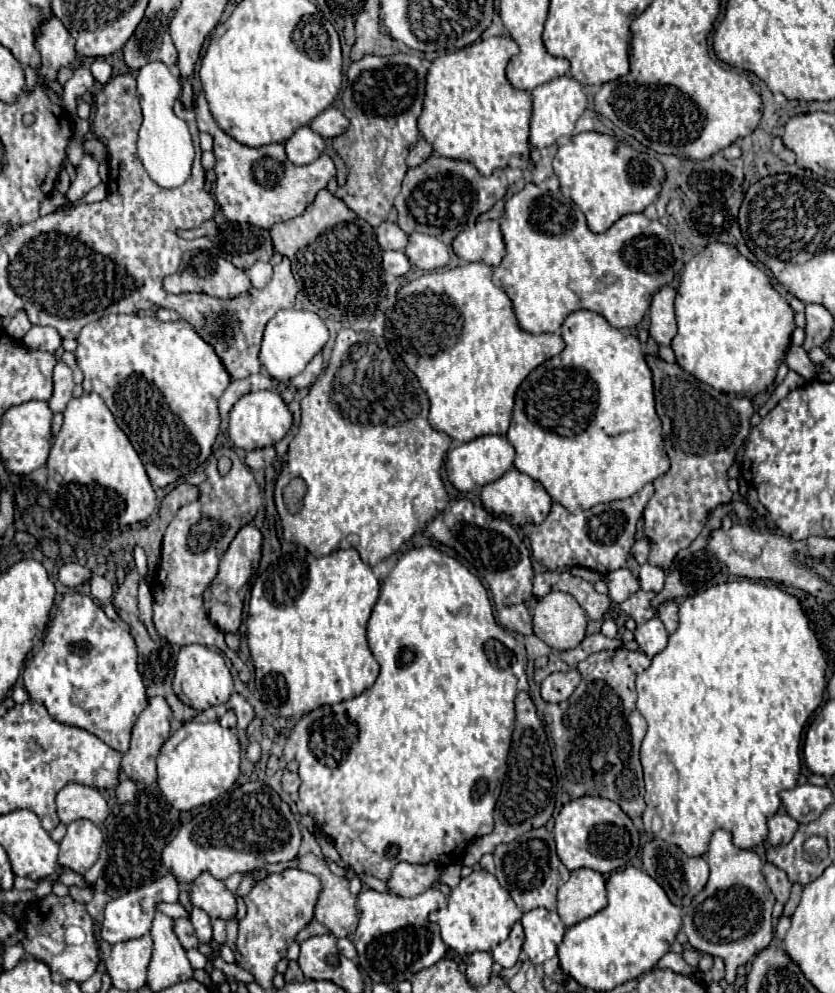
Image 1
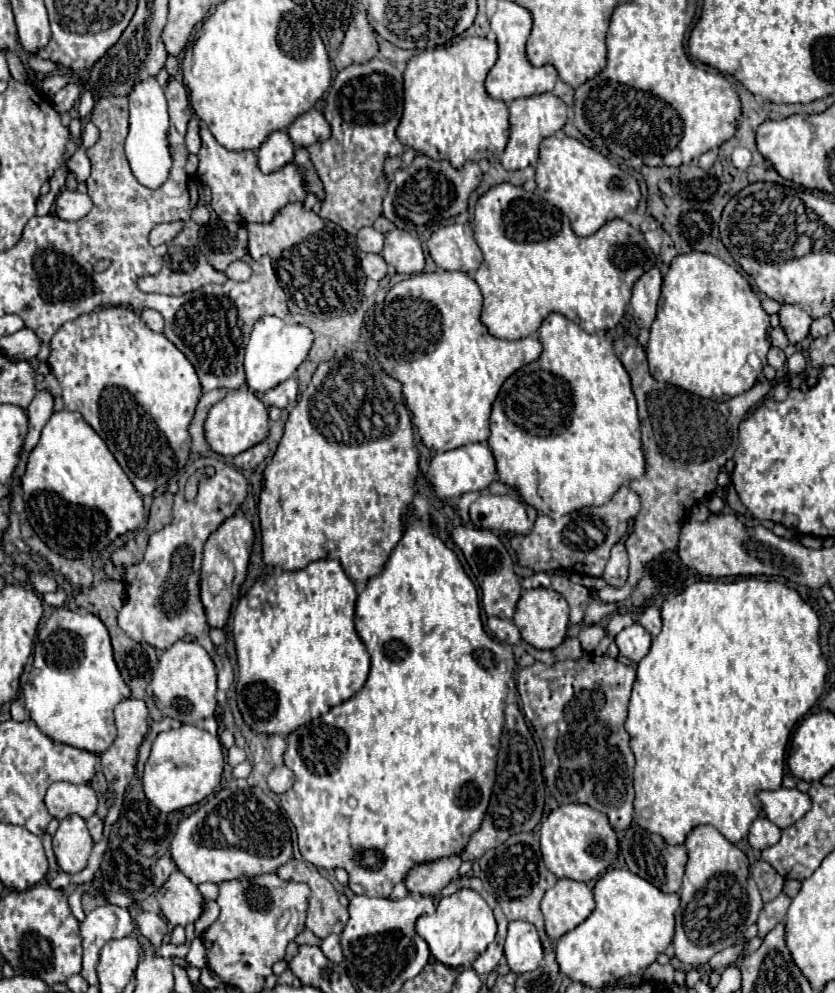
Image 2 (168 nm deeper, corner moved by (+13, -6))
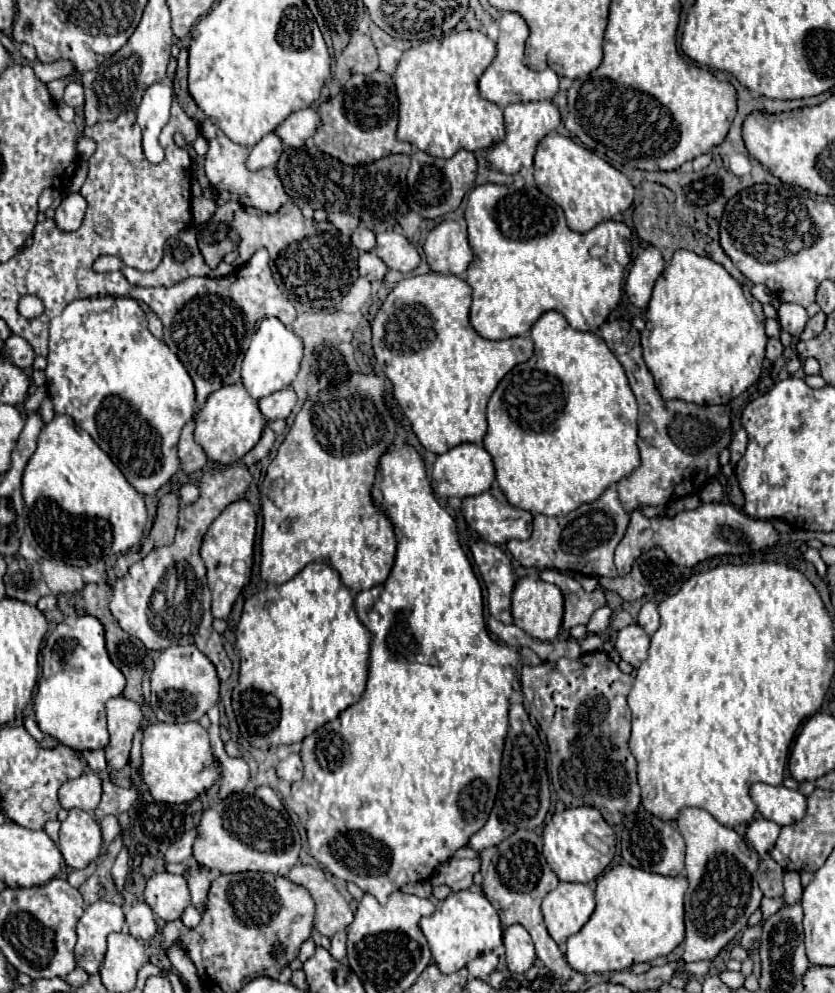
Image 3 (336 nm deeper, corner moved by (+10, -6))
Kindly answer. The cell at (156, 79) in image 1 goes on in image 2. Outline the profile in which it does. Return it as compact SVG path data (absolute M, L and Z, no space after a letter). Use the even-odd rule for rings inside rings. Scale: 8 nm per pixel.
M150 77L132 89L132 93L128 95L128 101L130 101L130 133L126 139L126 157L132 167L134 177L142 185L156 189L168 179L168 173L172 167L172 157L170 157L168 141L166 141L168 105L166 105L164 89L154 77Z

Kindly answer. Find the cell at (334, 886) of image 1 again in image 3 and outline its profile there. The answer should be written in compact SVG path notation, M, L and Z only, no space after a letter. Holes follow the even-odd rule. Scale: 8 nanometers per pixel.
M295 865L287 879L309 889L315 899L315 929L321 935L333 937L337 931L345 931L353 921L353 911L337 887L325 877L325 873L311 865Z

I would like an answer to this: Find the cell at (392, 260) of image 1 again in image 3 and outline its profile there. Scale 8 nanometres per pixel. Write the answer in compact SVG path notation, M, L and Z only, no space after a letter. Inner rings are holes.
M369 251L359 257L359 273L369 281L381 281L387 275L387 265L373 251Z

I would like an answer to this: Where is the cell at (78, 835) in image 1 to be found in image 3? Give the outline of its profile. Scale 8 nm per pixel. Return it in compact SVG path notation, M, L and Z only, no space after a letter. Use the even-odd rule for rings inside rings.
M71 809L69 817L61 823L61 839L59 839L59 849L61 849L61 855L65 857L65 863L71 869L85 869L91 861L99 857L101 845L103 845L101 829L95 823L95 819L91 819L91 815L81 809Z

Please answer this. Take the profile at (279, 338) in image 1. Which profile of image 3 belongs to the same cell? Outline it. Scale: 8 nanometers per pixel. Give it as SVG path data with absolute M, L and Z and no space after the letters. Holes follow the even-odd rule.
M267 317L259 323L257 331L253 333L251 345L245 353L241 365L243 385L253 399L261 399L273 391L285 389L295 381L301 359L303 359L303 339L297 333L289 331L277 317Z

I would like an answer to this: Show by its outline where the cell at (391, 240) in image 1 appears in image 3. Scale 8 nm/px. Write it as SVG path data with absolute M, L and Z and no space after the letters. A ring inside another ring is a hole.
M361 225L361 227L357 227L353 231L351 241L353 241L353 245L359 251L371 251L371 249L375 249L375 233L371 229L367 229L365 225Z

